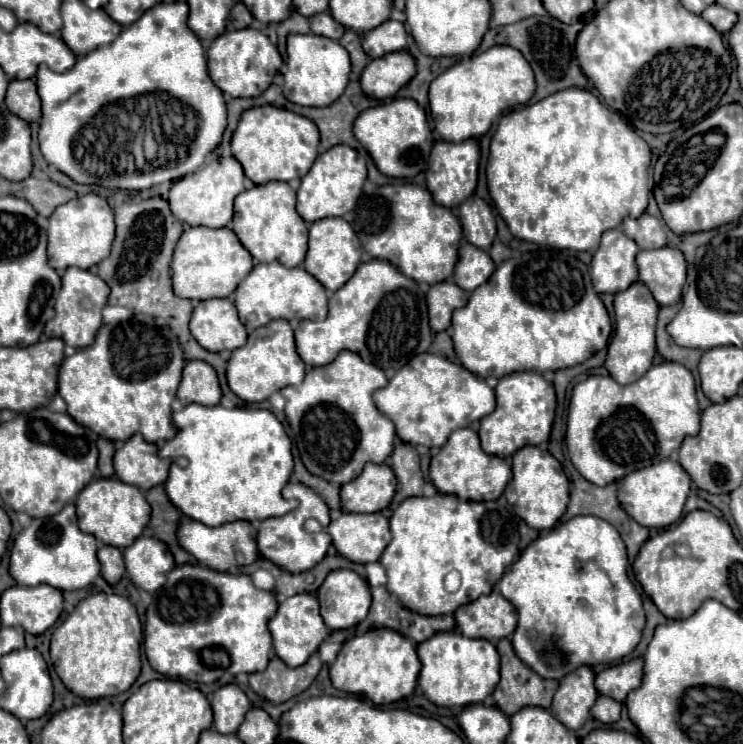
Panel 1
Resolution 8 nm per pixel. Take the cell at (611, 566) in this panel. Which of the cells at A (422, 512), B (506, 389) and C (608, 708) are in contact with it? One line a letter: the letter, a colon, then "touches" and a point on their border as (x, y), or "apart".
A: touches (506, 568)
B: apart
C: apart

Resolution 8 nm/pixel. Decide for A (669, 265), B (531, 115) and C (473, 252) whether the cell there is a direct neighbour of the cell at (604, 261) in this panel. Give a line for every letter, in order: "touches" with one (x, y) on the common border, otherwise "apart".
A: touches (637, 264)
B: touches (601, 235)
C: apart

